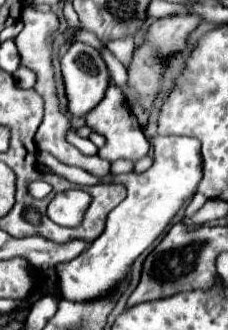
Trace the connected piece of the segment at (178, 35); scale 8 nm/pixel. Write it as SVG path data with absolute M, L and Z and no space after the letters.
M167 16L167 18L161 18L161 20L157 20L149 28L147 42L139 50L135 50L135 54L133 54L133 66L129 68L129 84L141 94L141 104L143 104L145 110L151 108L151 102L153 102L155 92L157 92L157 86L161 82L161 72L163 72L161 58L167 56L167 54L183 50L189 32L193 32L199 22L201 20L197 16Z

